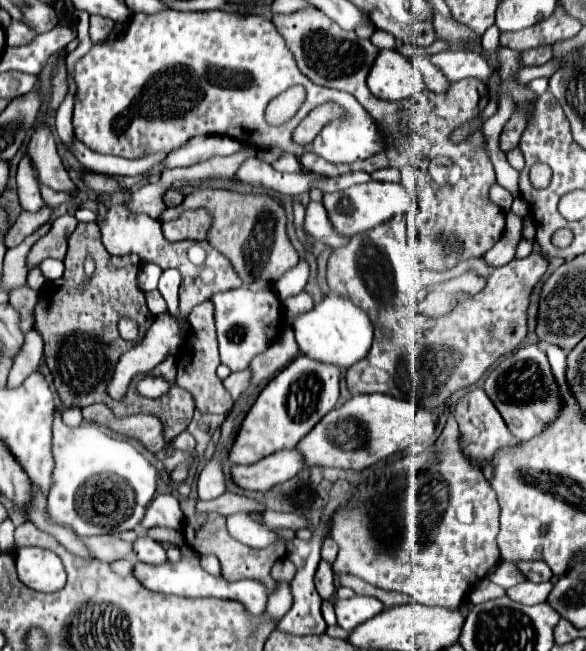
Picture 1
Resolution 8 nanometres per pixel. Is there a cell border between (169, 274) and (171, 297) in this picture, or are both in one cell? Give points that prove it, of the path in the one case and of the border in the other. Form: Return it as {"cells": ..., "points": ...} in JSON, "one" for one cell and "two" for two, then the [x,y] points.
{"cells":"one","points":[[172,286]]}

